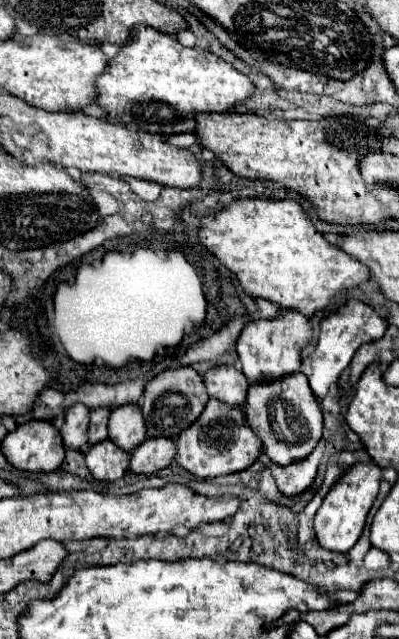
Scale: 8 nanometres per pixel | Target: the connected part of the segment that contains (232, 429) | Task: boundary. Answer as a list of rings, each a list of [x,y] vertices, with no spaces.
[[[215,398],[209,400],[205,412],[177,438],[175,460],[199,478],[215,478],[249,468],[261,454],[261,438],[247,426],[243,408],[233,408]]]

